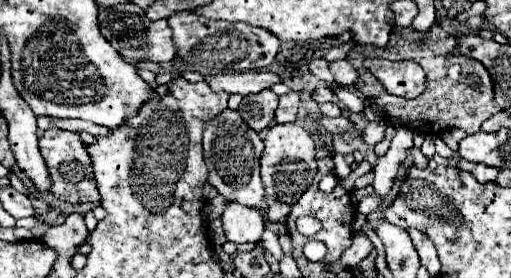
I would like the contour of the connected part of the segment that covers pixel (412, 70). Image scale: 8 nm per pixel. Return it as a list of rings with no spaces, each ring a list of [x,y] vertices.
[[[365,60],[363,66],[377,76],[387,92],[403,98],[415,98],[425,90],[425,72],[417,62],[411,60]]]

